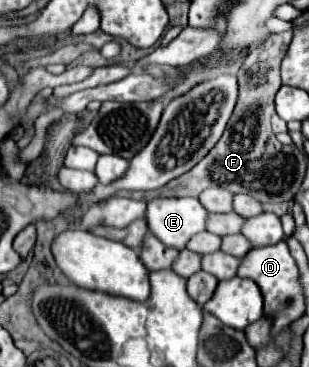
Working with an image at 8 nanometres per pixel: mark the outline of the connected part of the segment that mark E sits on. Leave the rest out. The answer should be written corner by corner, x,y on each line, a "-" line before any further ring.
184,197
184,199
152,199
146,209
146,221
150,231
168,247
174,249
186,249
186,243
196,235
206,231
206,219
208,211
202,207
202,203
194,197

